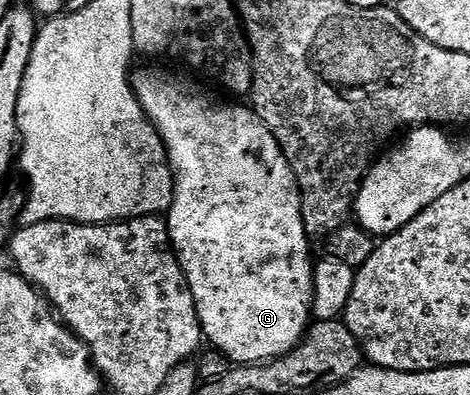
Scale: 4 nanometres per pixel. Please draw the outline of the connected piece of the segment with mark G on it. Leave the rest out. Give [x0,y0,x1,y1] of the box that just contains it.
[131,67,315,365]

